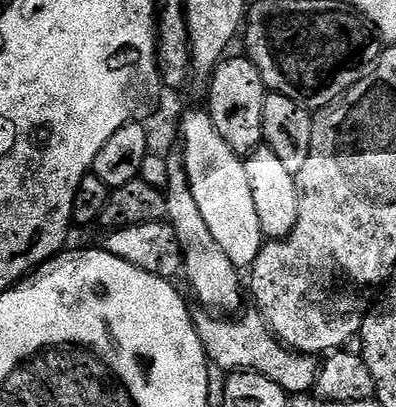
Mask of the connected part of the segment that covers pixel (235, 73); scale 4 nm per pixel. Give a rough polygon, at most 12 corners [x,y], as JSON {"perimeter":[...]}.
{"perimeter":[[247,55],[212,69],[206,111],[244,158],[264,139],[262,74]]}

